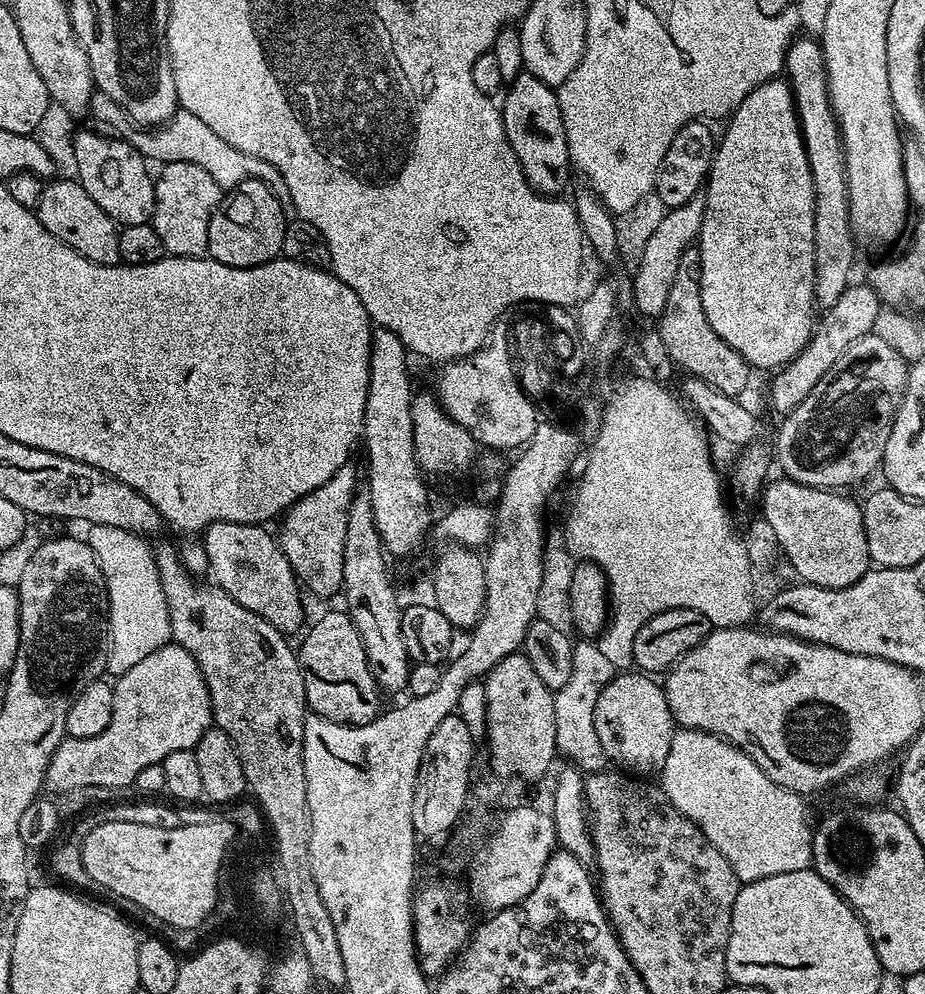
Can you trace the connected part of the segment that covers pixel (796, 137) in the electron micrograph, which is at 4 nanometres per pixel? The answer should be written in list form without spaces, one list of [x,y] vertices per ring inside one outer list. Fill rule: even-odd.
[[[769,78],[753,88],[731,113],[730,119],[732,121],[724,137],[719,137],[716,156],[712,159],[712,168],[708,171],[702,192],[704,217],[698,237],[698,308],[713,330],[749,366],[776,370],[791,363],[807,347],[818,316],[814,274],[816,191],[812,185],[812,171],[808,165],[808,152],[804,149],[792,89],[783,79]]]

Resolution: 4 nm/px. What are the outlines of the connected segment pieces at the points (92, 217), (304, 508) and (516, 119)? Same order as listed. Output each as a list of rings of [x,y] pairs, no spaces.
[[[49,179],[41,187],[40,197],[34,209],[42,226],[46,226],[46,230],[50,230],[54,238],[70,246],[90,262],[95,264],[121,263],[118,250],[120,234],[116,221],[108,217],[106,210],[102,210],[102,206],[98,206],[98,202],[94,202],[94,198],[90,198],[90,194],[86,194],[84,187],[75,179],[56,179]]]
[[[349,462],[336,471],[331,478],[322,486],[318,486],[313,492],[303,496],[301,500],[296,501],[287,512],[283,513],[279,521],[280,532],[278,531],[278,543],[280,548],[286,554],[290,566],[296,571],[296,578],[312,590],[311,595],[316,598],[325,598],[341,591],[344,587],[344,547],[349,527],[349,512],[353,508],[354,501],[358,495],[358,489],[361,487],[362,476],[356,473],[355,463]]]
[[[521,74],[505,91],[502,115],[506,138],[522,166],[524,176],[533,192],[544,198],[556,198],[568,184],[570,161],[562,110],[556,92],[538,78]]]

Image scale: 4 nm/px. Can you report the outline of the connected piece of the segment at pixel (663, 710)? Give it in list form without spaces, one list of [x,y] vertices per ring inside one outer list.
[[[616,674],[600,693],[594,706],[592,724],[601,750],[609,761],[621,764],[616,765],[621,769],[629,768],[624,770],[637,777],[648,778],[651,772],[659,773],[663,769],[670,754],[674,735],[672,711],[663,687],[655,684],[651,675],[624,675],[628,674]]]

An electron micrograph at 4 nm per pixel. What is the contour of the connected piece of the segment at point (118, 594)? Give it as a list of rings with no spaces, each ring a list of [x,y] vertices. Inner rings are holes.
[[[92,524],[89,529],[86,539],[100,563],[100,571],[104,573],[106,589],[106,668],[109,673],[113,672],[113,677],[118,678],[130,670],[130,666],[142,662],[146,654],[154,654],[154,650],[169,643],[172,631],[166,596],[162,594],[153,549],[147,548],[137,533],[109,524]]]

